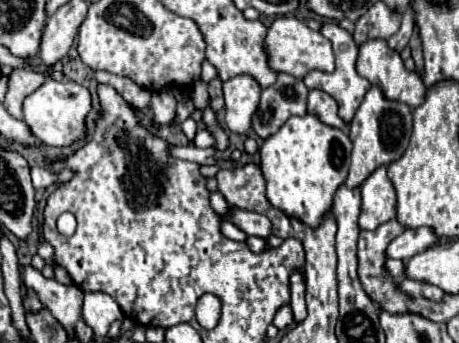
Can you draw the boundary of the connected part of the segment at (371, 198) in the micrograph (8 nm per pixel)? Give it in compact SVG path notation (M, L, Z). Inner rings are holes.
M378 167L362 183L360 229L374 229L396 217L396 193L386 175L386 167Z

